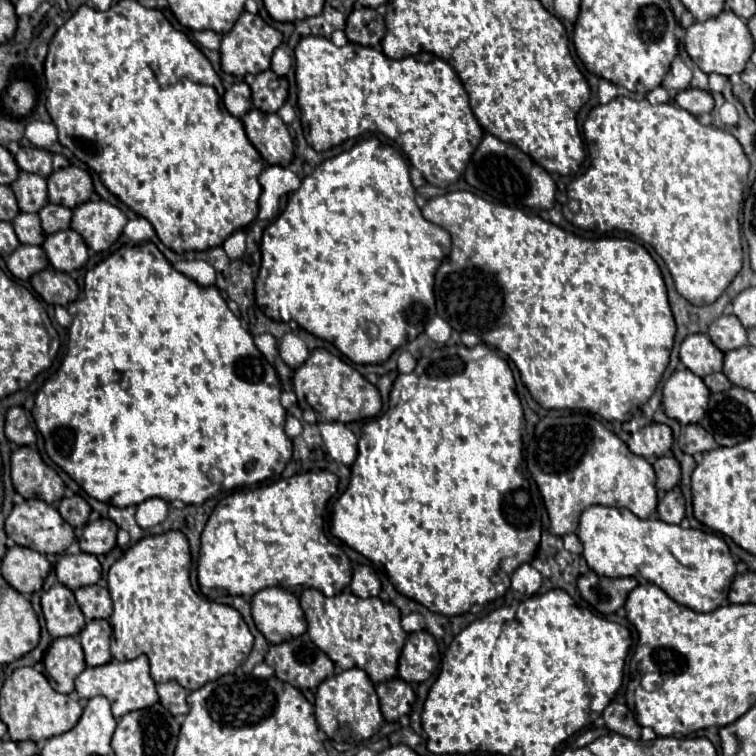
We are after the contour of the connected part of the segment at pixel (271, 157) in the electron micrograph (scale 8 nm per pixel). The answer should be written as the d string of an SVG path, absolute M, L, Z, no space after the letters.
M252 108L244 118L246 136L268 164L288 166L294 158L294 142L288 126L278 114L266 114Z

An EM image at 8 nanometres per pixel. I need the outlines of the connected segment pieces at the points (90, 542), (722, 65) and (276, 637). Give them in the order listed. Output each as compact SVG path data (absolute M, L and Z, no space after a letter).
M108 518L88 522L80 540L82 552L96 554L96 556L110 552L116 546L116 532L118 532L118 526Z
M724 10L720 16L710 18L706 22L694 22L690 28L686 28L686 38L684 38L684 46L686 52L690 54L690 58L700 66L702 72L706 74L724 74L724 76L732 76L732 74L740 74L752 52L754 52L754 40L752 34L746 26L746 22L736 16L732 10Z
M264 588L252 596L252 618L270 644L282 644L306 632L298 598L284 588Z

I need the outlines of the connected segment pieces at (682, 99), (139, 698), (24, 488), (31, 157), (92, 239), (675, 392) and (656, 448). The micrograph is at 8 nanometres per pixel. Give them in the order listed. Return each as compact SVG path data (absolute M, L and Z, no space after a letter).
M688 88L688 90L682 90L678 96L676 96L676 104L684 110L688 110L690 114L698 116L698 114L704 114L704 112L710 112L714 108L714 98L710 92L706 90L698 90L698 88Z
M138 656L128 662L118 662L112 660L104 666L96 668L86 668L78 678L76 678L76 692L80 698L94 698L94 696L106 696L112 704L112 714L114 718L120 718L132 710L142 710L158 702L158 692L156 692L156 682L150 676L150 664L146 656Z
M28 446L12 452L12 484L24 498L40 498L48 504L60 502L66 488L58 472L44 464L42 456Z
M24 146L16 154L16 162L18 162L20 170L38 174L42 178L48 178L52 174L52 154L44 148Z
M104 200L84 202L74 208L72 216L72 228L84 236L94 252L110 248L120 238L126 222L126 214Z
M676 370L664 384L662 408L668 418L678 420L682 426L700 422L706 414L708 400L710 390L690 370Z
M650 424L630 436L628 448L646 460L660 458L672 448L672 430L666 424Z

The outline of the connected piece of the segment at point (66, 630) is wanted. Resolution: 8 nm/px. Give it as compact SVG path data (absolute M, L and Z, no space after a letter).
M54 584L42 594L42 612L52 638L78 636L86 624L74 592L64 584Z

